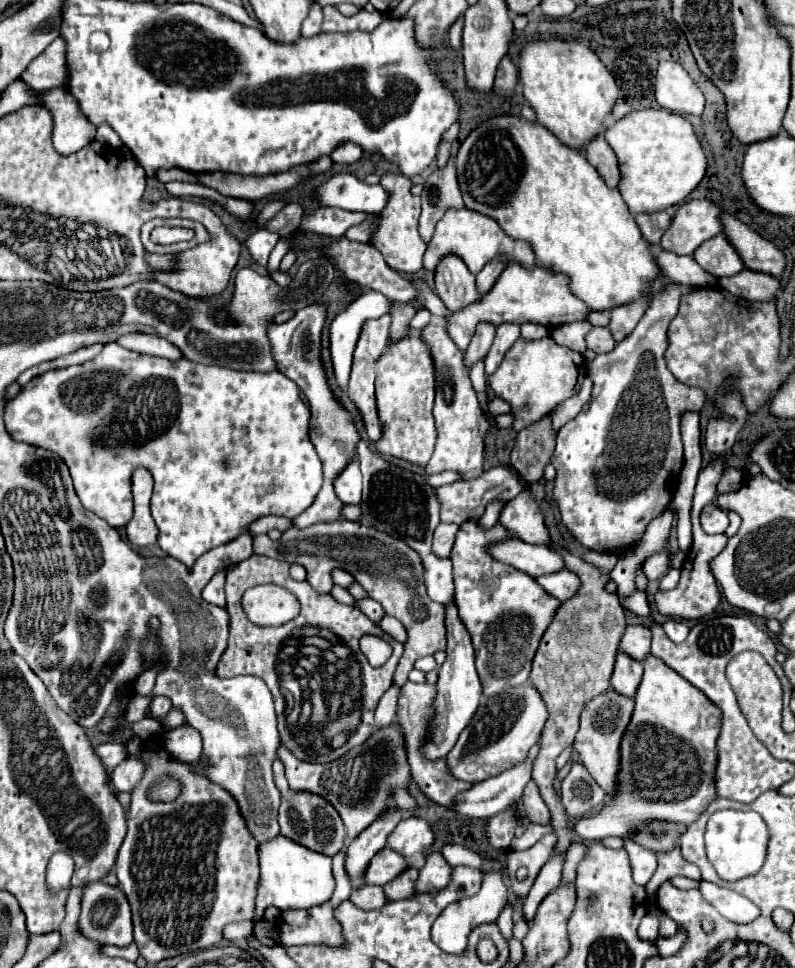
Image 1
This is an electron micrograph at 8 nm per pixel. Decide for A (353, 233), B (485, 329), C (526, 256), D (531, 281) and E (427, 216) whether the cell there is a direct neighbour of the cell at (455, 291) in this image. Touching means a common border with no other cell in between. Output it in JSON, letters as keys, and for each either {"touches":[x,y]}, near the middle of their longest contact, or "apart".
{"A":"apart","B":"apart","C":{"touches":[459,258]},"D":{"touches":[468,305]},"E":"apart"}

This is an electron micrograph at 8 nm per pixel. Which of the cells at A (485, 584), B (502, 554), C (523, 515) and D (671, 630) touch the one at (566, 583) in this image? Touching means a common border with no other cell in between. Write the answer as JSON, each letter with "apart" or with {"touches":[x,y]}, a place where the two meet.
{"A":{"touches":[547,591]},"B":{"touches":[551,573]},"C":"apart","D":"apart"}

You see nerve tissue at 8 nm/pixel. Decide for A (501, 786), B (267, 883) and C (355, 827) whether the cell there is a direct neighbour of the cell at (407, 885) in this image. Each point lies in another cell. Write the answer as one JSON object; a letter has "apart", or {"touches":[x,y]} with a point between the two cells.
{"A":"apart","B":"apart","C":"apart"}

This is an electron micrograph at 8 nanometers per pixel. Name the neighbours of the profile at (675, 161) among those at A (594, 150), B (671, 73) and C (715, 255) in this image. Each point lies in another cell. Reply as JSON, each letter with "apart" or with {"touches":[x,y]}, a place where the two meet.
{"A":{"touches":[617,160]},"B":{"touches":[671,110]},"C":"apart"}

